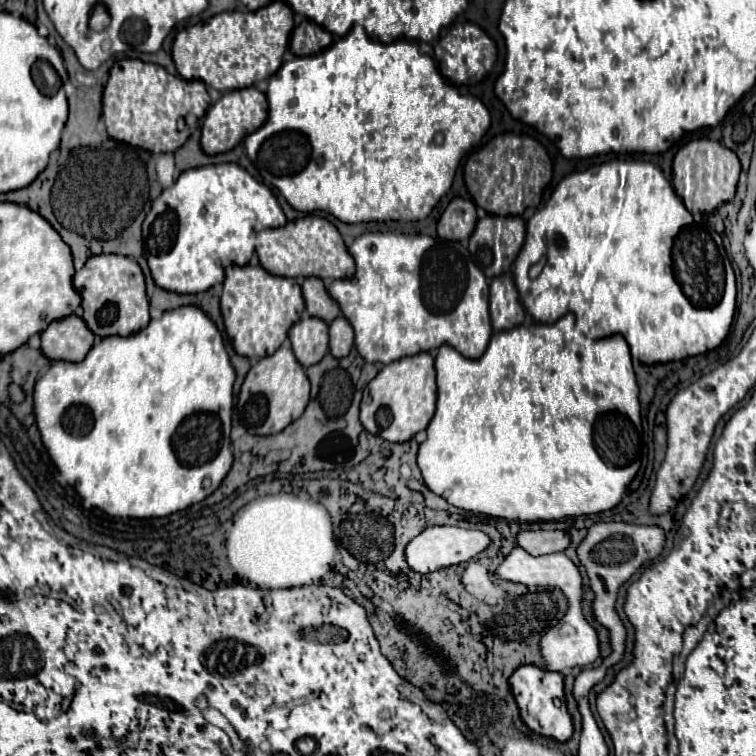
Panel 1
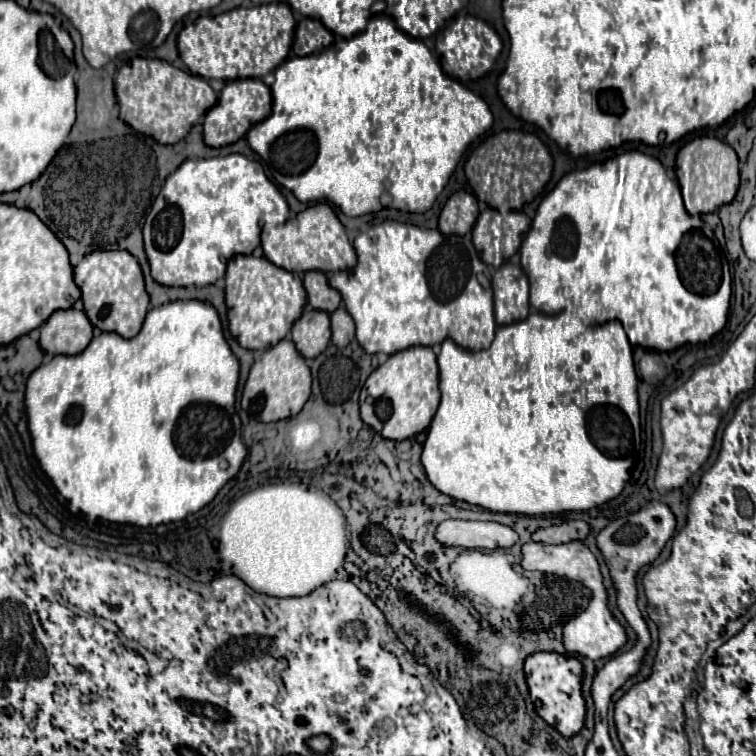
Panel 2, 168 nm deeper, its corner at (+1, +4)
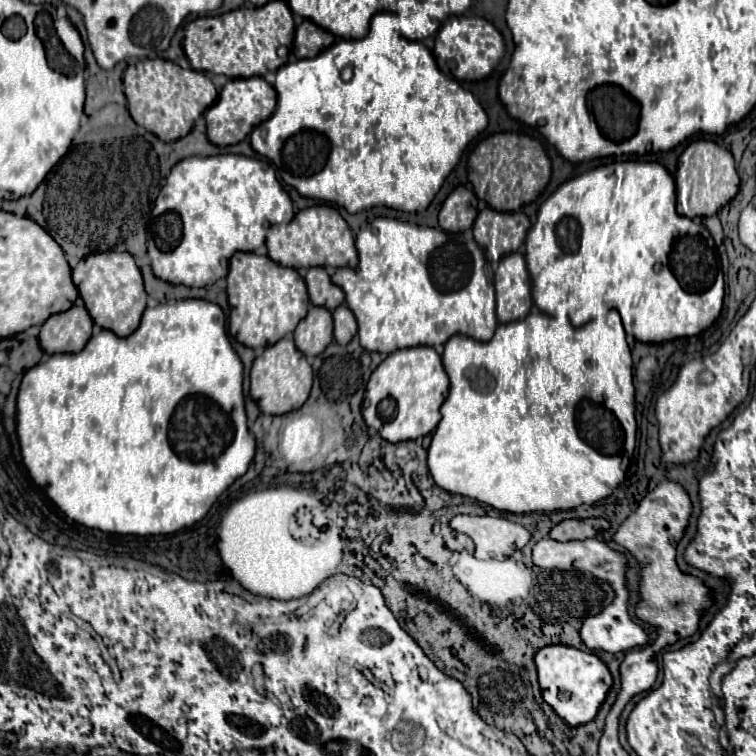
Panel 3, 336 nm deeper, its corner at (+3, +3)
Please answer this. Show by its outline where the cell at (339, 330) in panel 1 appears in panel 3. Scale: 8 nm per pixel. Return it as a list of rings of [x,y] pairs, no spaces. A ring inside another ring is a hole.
[[[344,303],[338,309],[334,309],[332,315],[334,315],[334,339],[340,345],[346,345],[358,331],[356,317]]]

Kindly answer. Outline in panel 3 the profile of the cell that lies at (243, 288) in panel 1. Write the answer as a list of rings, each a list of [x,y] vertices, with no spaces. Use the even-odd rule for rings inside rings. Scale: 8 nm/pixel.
[[[236,253],[230,259],[228,273],[230,335],[246,347],[268,347],[292,333],[308,311],[308,291],[296,269],[282,267],[266,255]]]

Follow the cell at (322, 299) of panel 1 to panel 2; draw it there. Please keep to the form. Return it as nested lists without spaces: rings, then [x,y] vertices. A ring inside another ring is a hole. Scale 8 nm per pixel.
[[[306,272],[304,288],[308,294],[308,304],[316,310],[332,314],[342,302],[340,294],[334,288],[330,288],[326,274],[322,274],[322,272]]]

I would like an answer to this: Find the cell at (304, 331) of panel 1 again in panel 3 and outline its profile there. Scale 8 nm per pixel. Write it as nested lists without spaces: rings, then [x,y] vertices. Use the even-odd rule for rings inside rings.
[[[310,307],[294,331],[294,341],[304,355],[320,355],[332,341],[332,313],[324,307]]]

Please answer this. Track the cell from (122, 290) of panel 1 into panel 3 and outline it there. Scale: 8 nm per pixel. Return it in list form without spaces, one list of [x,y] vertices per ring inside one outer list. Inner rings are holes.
[[[106,251],[88,255],[72,269],[72,279],[98,327],[110,329],[118,337],[128,337],[138,329],[140,317],[146,309],[146,291],[140,269],[130,253]]]

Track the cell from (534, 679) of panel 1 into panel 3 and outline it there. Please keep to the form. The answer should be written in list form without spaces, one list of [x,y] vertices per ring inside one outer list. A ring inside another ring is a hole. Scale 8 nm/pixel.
[[[568,645],[542,647],[534,659],[536,659],[536,667],[538,667],[538,681],[542,687],[544,701],[570,727],[578,727],[578,725],[592,721],[614,683],[606,663],[590,651],[582,651],[582,649],[568,647]]]

